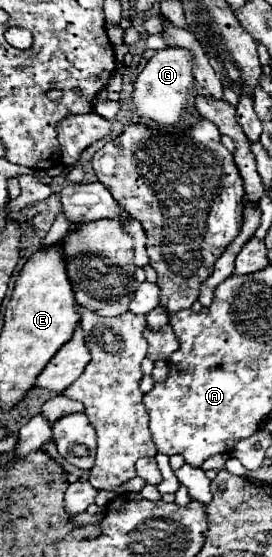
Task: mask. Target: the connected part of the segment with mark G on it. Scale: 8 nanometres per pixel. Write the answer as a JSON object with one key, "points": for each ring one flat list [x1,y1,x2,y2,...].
{"points":[[159,49,149,59,145,69,139,73,135,91,133,91,133,109,135,113,147,121,151,127,167,127,177,129,181,113,185,111,189,89,193,87,191,73,191,53,185,49]]}

